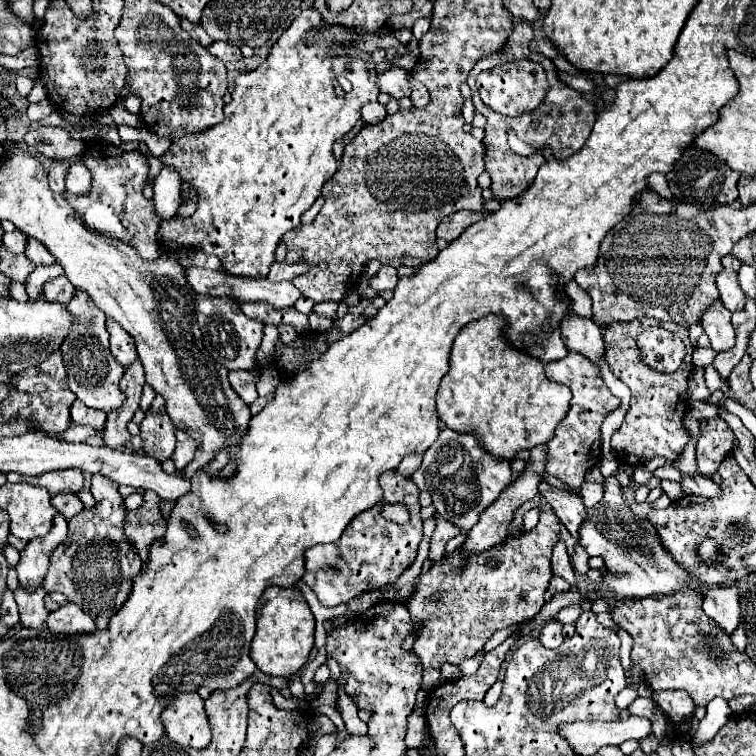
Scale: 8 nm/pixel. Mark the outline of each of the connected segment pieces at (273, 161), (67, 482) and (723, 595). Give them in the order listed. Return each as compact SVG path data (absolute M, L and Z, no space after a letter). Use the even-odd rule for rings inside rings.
M303 10L273 44L267 60L257 70L235 78L233 100L223 108L225 120L207 132L179 138L163 156L159 156L165 168L177 170L199 194L199 206L191 218L177 218L159 226L157 244L165 254L179 248L195 248L215 254L223 264L221 270L227 274L249 278L265 278L269 274L269 266L275 262L275 248L283 234L299 226L301 214L319 198L325 180L337 172L337 160L331 150L333 142L355 126L361 118L359 108L369 102L369 94L379 94L375 82L369 82L365 60L349 60L347 66L337 64L337 54L347 52L349 42L333 44L333 40L355 40L359 36L361 34L355 30L349 32L341 26L323 26L317 10ZM339 76L345 76L353 84L353 90L345 94L345 98L337 98L333 90L333 78Z
M75 468L75 470L57 470L57 472L43 472L41 476L21 476L15 472L7 474L9 482L29 482L33 486L43 486L47 488L53 496L59 492L71 492L77 494L83 490L83 482L85 482L85 474Z
M733 586L711 588L703 600L703 612L727 634L731 636L741 620L739 614L739 590Z

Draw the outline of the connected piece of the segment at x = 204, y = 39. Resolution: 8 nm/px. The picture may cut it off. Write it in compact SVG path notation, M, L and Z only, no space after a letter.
M181 18L181 28L183 28L185 32L189 32L189 36L191 36L193 40L197 40L201 46L209 46L209 44L213 42L213 40L209 40L209 36L207 36L205 28L201 28L201 24L193 24L193 22Z

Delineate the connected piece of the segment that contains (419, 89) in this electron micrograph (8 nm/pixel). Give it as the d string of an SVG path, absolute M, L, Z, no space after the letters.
M415 84L415 86L411 86L411 94L409 94L409 98L411 98L413 106L417 106L417 108L425 108L425 106L429 104L429 92L427 92L427 88L425 88L423 84Z

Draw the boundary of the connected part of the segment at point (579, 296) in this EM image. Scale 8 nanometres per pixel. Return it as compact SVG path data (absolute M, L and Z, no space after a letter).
M575 280L564 286L564 291L572 300L572 311L582 318L592 318L592 301L590 296Z

